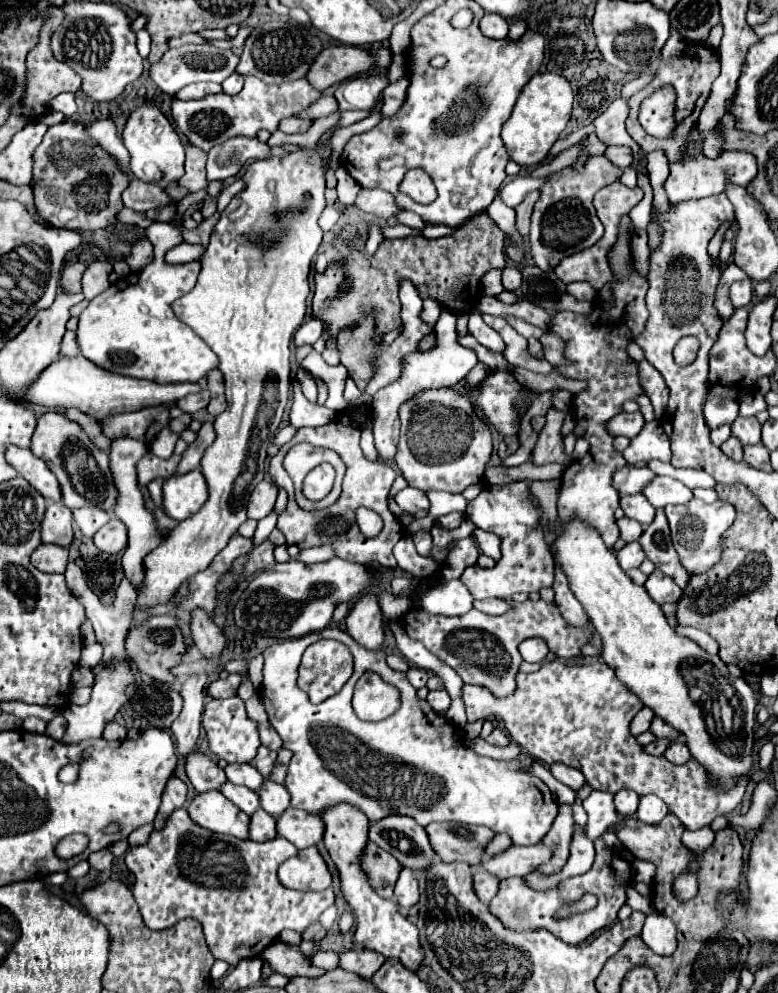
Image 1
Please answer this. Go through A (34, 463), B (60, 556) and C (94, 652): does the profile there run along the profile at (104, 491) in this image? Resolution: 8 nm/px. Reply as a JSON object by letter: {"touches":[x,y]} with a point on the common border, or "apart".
{"A":{"touches":[49,469]},"B":"apart","C":"apart"}

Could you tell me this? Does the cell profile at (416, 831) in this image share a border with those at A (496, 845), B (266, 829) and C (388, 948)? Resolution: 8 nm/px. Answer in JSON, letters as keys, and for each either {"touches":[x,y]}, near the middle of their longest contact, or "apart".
{"A":"apart","B":"apart","C":{"touches":[368,831]}}

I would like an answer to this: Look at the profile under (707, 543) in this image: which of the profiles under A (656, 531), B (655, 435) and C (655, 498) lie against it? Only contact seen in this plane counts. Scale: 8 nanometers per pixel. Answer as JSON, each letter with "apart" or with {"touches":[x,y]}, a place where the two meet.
{"A":{"touches":[673,544]},"B":"apart","C":{"touches":[679,503]}}

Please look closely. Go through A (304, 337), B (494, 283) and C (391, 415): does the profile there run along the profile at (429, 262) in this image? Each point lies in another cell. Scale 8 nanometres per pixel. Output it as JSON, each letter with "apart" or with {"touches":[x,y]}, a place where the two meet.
{"A":{"touches":[320,320]},"B":{"touches":[482,277]},"C":{"touches":[449,309]}}

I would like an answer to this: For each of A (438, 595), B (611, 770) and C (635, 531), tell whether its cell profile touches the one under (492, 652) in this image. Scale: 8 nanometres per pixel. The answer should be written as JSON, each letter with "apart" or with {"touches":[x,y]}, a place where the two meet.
{"A":{"touches":[438,614]},"B":{"touches":[491,691]},"C":"apart"}

